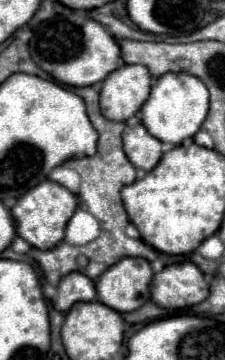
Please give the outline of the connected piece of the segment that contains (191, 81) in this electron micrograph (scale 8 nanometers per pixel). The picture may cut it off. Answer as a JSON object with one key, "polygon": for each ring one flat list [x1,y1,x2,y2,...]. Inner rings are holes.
{"polygon":[[166,73,156,79,148,101,140,109,144,127,160,141,180,145,184,139,194,137,208,115,208,89,206,85,188,73]]}

